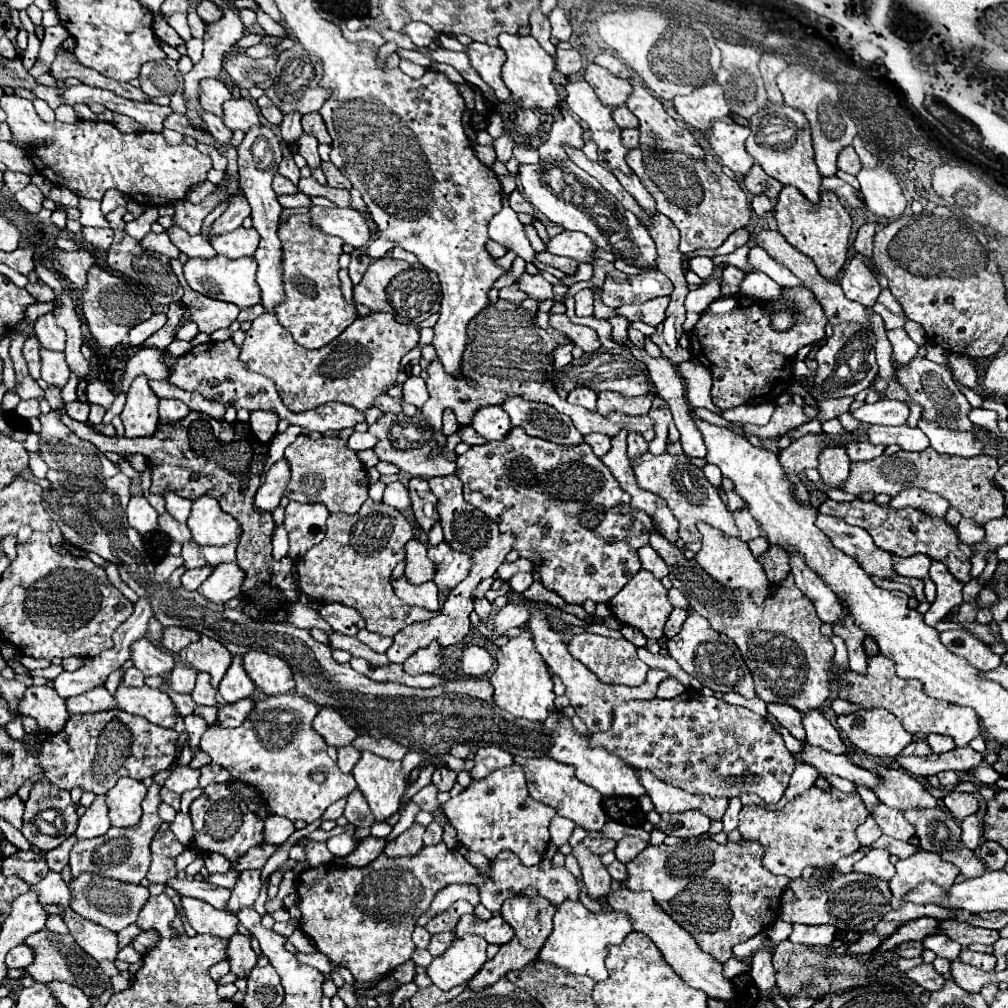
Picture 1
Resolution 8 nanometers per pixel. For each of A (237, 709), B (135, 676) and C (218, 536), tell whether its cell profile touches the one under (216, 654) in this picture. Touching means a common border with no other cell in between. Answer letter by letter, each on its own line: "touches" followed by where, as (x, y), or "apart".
A: apart
B: apart
C: apart

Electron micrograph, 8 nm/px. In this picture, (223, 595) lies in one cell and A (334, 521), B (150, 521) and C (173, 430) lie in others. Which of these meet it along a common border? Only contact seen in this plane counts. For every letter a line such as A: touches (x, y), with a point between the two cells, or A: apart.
A: apart
B: apart
C: touches (243, 576)

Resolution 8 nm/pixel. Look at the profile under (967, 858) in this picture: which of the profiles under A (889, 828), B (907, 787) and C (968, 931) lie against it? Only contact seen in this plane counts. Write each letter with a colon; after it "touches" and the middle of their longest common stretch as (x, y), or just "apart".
A: touches (909, 822)
B: touches (923, 808)
C: apart

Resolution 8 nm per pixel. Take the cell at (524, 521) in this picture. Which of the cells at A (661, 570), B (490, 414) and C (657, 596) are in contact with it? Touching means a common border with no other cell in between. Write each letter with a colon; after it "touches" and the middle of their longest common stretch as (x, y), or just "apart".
A: touches (638, 555)
B: touches (503, 436)
C: touches (622, 587)

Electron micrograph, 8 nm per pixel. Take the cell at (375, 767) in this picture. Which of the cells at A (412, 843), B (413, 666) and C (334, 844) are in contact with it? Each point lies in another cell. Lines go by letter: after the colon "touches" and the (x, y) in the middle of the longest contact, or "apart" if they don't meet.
A: apart
B: apart
C: apart

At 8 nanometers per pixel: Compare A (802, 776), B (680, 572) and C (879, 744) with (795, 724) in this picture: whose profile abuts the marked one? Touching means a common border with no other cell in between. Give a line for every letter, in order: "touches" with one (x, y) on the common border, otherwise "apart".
A: apart
B: touches (788, 704)
C: apart

